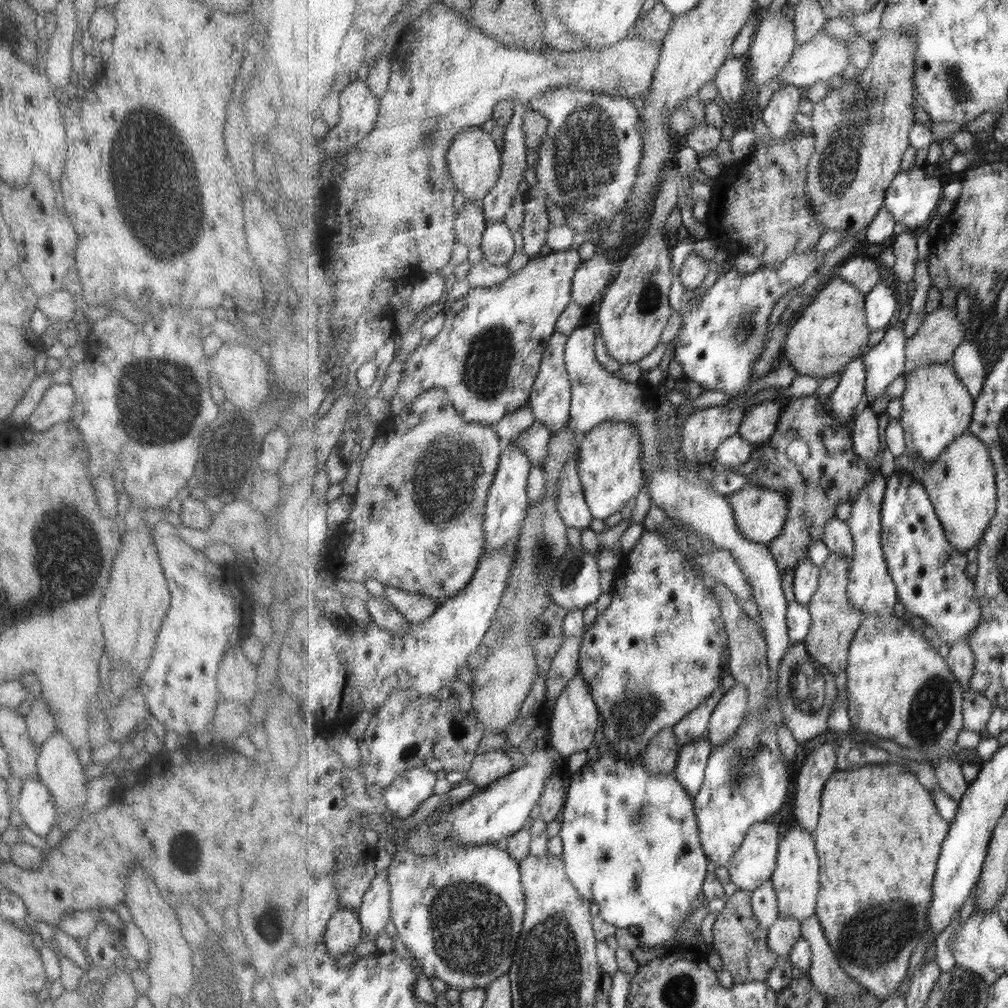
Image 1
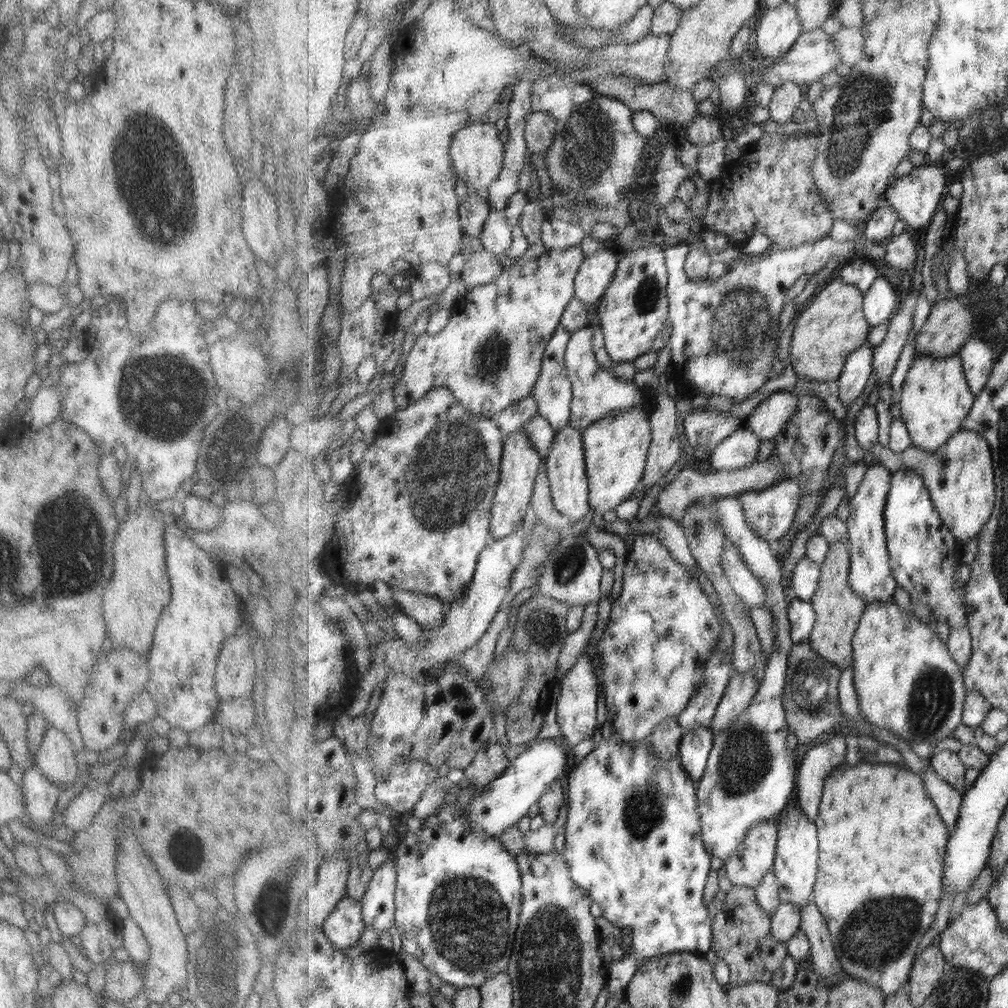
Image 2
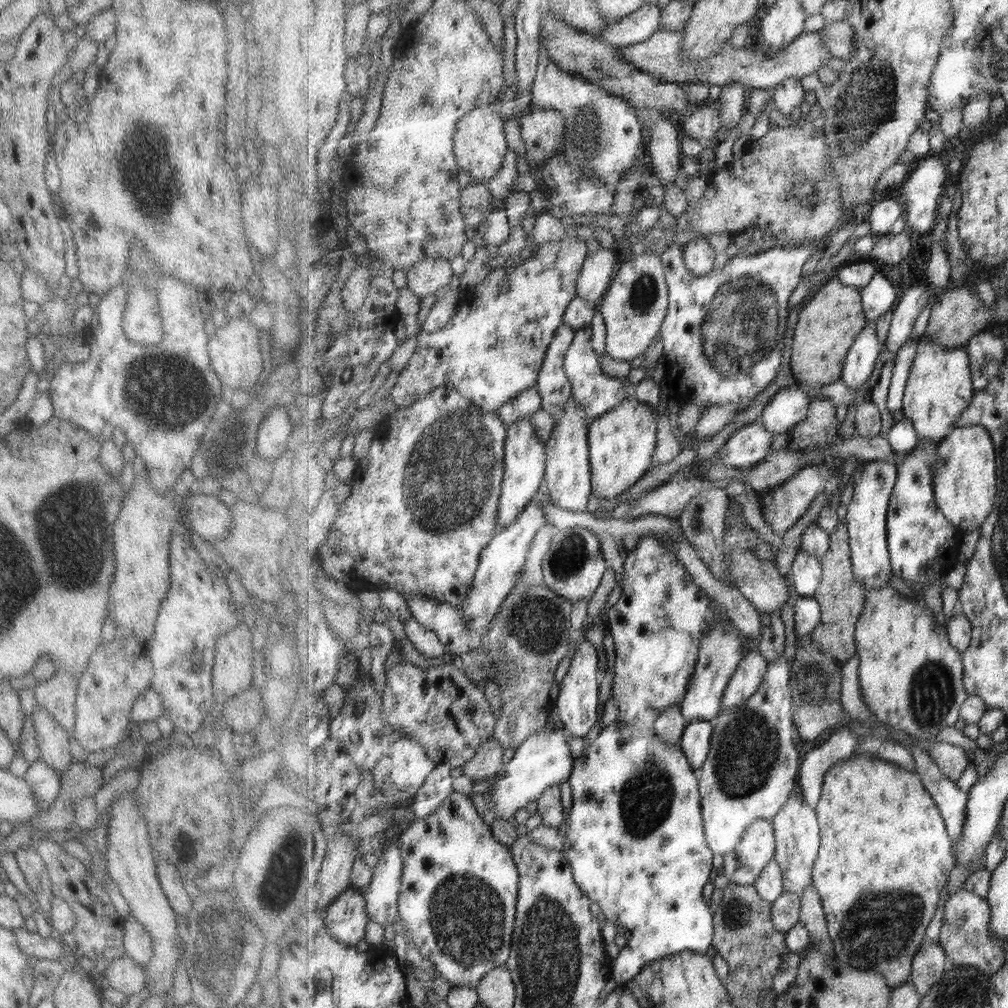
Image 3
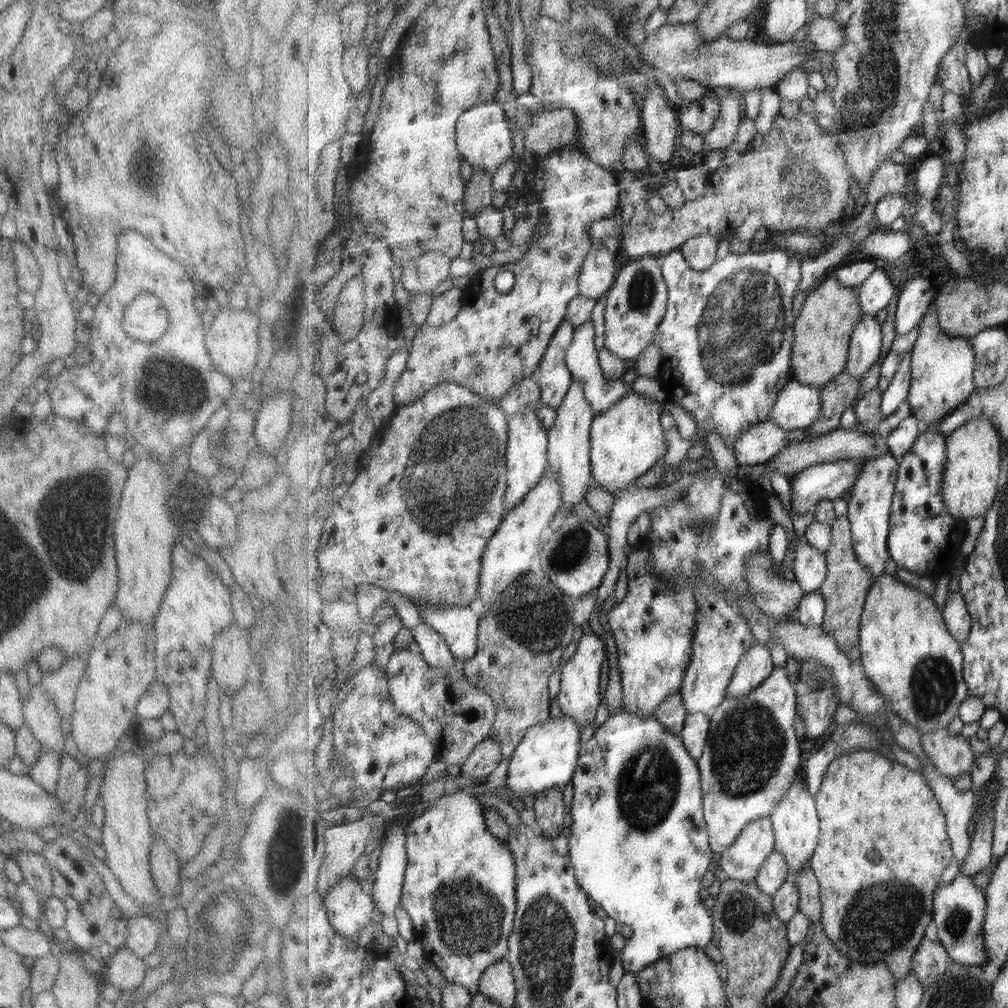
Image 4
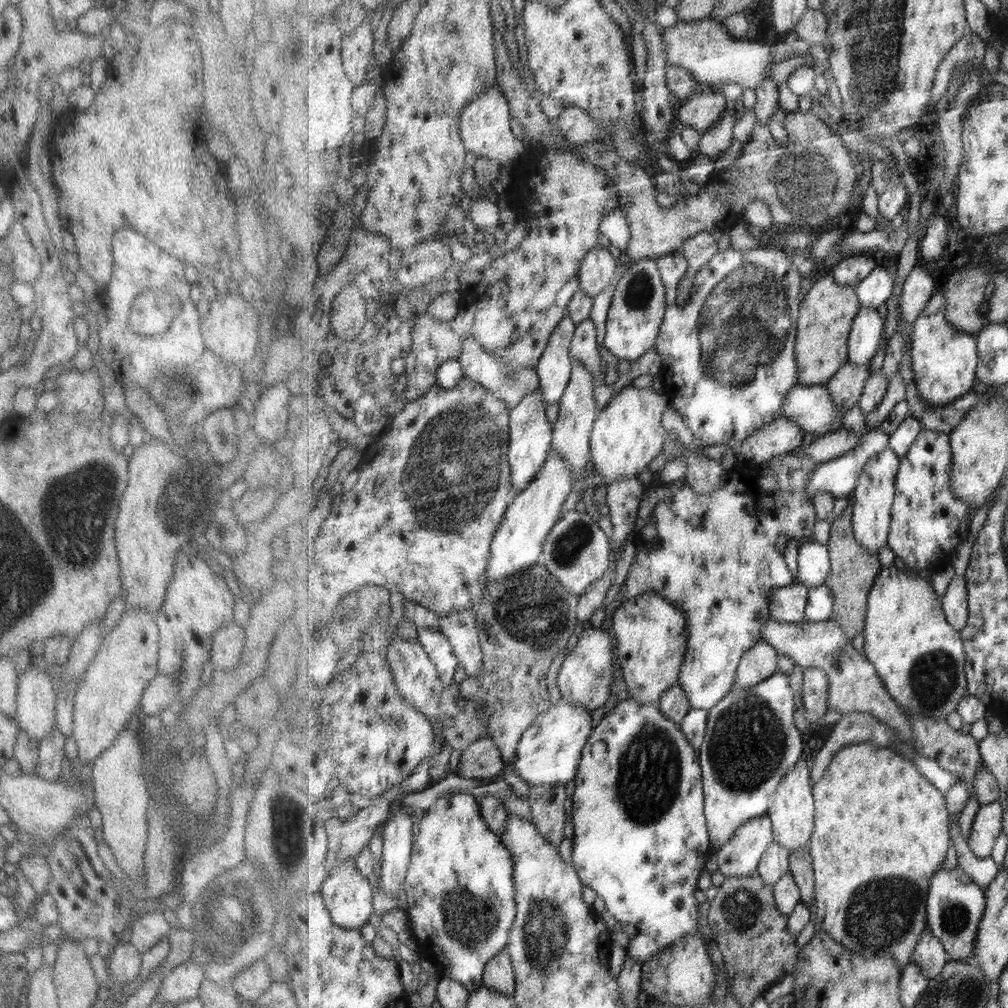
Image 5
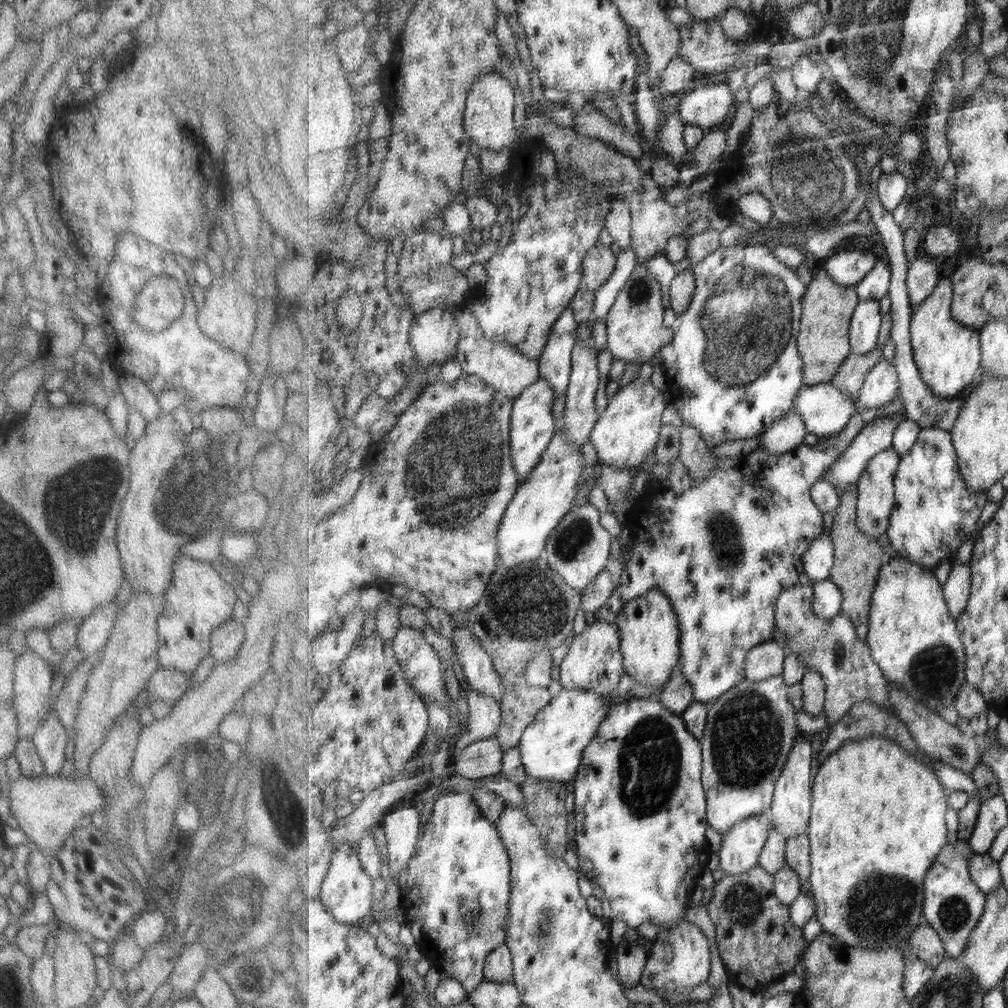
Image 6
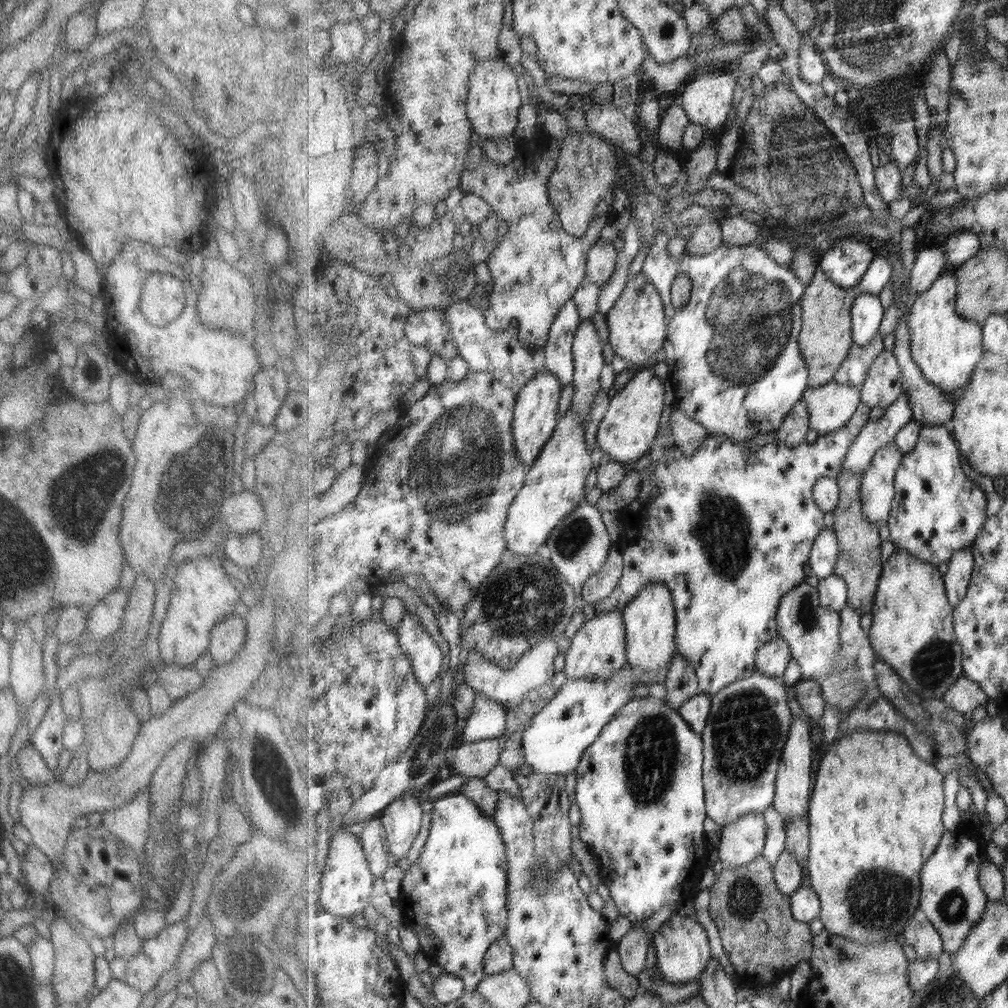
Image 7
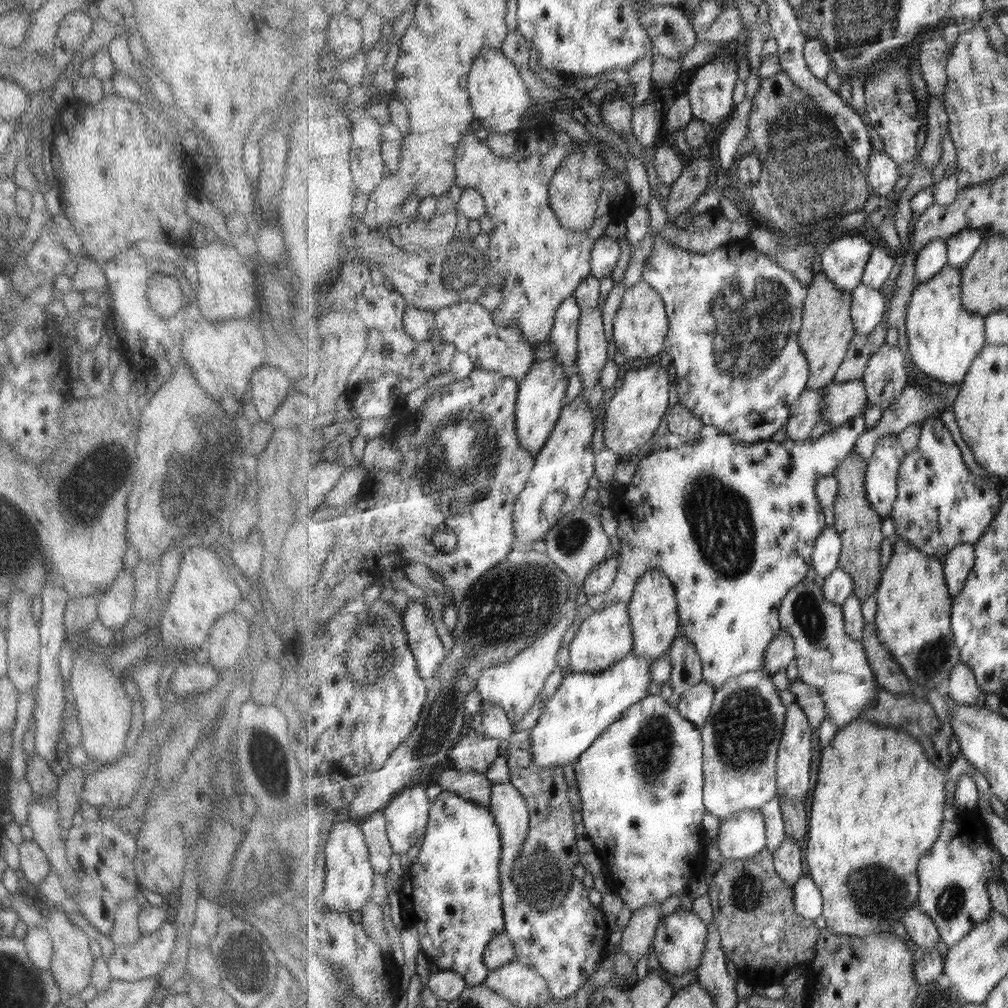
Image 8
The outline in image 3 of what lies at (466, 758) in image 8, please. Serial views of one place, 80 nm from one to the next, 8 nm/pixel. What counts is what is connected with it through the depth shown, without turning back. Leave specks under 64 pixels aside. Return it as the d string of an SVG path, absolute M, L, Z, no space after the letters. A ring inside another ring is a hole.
M488 739L481 745L475 757L462 767L463 774L474 783L493 780L503 768L503 747L497 740Z

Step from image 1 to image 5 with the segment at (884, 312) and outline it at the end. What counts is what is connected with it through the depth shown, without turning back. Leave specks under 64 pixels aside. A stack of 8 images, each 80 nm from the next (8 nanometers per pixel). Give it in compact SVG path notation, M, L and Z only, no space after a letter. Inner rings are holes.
M881 264L856 286L860 303L865 308L879 308L893 296L893 270Z

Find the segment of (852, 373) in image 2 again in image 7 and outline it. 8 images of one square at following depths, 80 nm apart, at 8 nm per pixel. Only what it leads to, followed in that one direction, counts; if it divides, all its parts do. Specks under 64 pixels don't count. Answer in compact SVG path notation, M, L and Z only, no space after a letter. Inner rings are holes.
M868 292L858 293L852 308L852 339L859 346L867 346L879 334L881 320L885 318L885 306L879 296Z

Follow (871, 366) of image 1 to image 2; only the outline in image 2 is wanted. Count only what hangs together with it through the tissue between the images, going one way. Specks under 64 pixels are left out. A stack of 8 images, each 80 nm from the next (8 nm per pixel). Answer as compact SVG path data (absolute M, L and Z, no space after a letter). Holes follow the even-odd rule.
M918 287L910 291L904 305L891 319L884 340L875 348L873 368L877 382L876 389L884 380L890 380L895 367L900 363L899 359L904 353L911 330L914 330L913 316L921 295L923 293L918 291Z

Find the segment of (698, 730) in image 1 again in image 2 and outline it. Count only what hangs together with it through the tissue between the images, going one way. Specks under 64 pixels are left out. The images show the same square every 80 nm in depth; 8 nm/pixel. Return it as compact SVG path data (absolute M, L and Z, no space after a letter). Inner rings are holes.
M719 647L714 648L709 662L704 664L703 682L689 703L689 707L679 716L679 725L685 733L689 733L697 727L708 728L712 725L721 700L729 690L731 670L733 667L733 654L721 651Z

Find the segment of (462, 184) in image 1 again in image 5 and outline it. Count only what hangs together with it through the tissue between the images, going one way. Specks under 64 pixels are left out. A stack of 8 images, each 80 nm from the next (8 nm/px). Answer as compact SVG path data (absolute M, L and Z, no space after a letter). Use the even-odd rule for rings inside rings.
M496 82L488 90L484 90L475 100L472 100L460 116L460 135L468 147L468 151L476 158L517 162L525 152L528 143L518 140L511 130L511 106L508 98L502 93L502 88Z

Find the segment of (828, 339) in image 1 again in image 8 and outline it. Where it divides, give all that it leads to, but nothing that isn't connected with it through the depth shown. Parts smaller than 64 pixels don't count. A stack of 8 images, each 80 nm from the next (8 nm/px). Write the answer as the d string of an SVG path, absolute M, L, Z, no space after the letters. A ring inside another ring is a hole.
M818 270L814 276L813 282L808 285L808 297L804 306L804 326L800 333L800 345L804 350L805 356L810 364L810 377L808 380L808 388L819 390L825 388L828 384L835 382L834 378L848 357L848 350L852 344L852 340L858 333L854 326L852 318L852 291L841 289L830 279L825 273Z

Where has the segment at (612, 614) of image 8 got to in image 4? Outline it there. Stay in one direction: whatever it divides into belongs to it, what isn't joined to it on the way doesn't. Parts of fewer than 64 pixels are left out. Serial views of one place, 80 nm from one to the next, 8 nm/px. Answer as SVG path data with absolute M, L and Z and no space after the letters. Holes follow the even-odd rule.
M587 632L577 637L575 654L565 663L560 676L558 704L562 714L566 714L581 725L589 726L597 716L597 708L604 704L603 693L606 674L605 644L597 634Z

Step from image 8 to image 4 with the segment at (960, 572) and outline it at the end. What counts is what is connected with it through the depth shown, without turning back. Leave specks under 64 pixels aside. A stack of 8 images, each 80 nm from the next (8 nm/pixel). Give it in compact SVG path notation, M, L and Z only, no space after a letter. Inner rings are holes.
M960 590L947 597L943 610L949 632L963 645L969 638L974 621Z

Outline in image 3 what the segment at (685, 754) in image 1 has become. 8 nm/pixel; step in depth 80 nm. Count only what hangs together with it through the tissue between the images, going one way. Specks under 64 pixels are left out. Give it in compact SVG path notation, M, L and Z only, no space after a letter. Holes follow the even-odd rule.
M693 718L681 738L680 747L688 755L693 770L697 772L701 772L704 762L711 752L713 732L713 722L705 721L703 718Z

